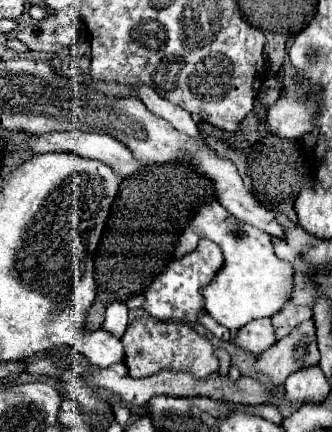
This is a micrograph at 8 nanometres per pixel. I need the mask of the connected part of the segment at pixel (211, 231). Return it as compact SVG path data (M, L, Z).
M210 200L204 202L184 226L174 248L174 260L180 260L188 252L192 252L196 240L200 238L216 242L224 254L222 268L200 292L204 298L206 312L218 324L236 332L254 318L272 316L288 302L292 292L292 266L278 260L270 242L270 234L236 220L218 200Z

